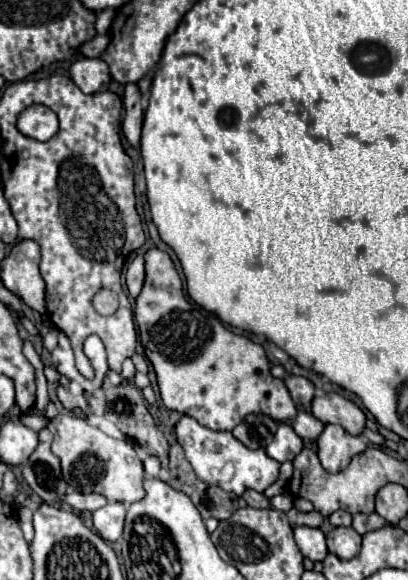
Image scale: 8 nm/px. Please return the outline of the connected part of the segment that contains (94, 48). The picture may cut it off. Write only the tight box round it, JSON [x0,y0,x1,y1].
[80,34,110,58]

